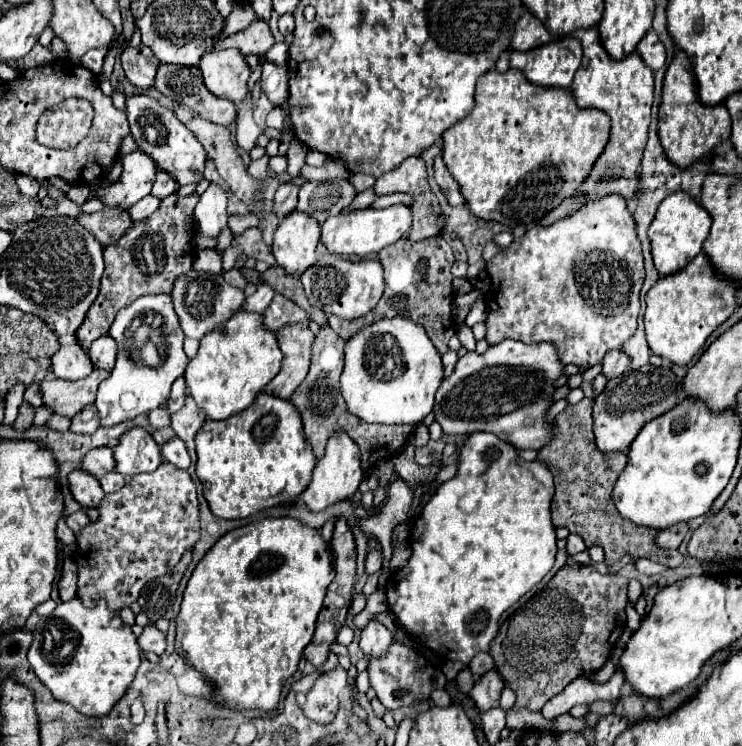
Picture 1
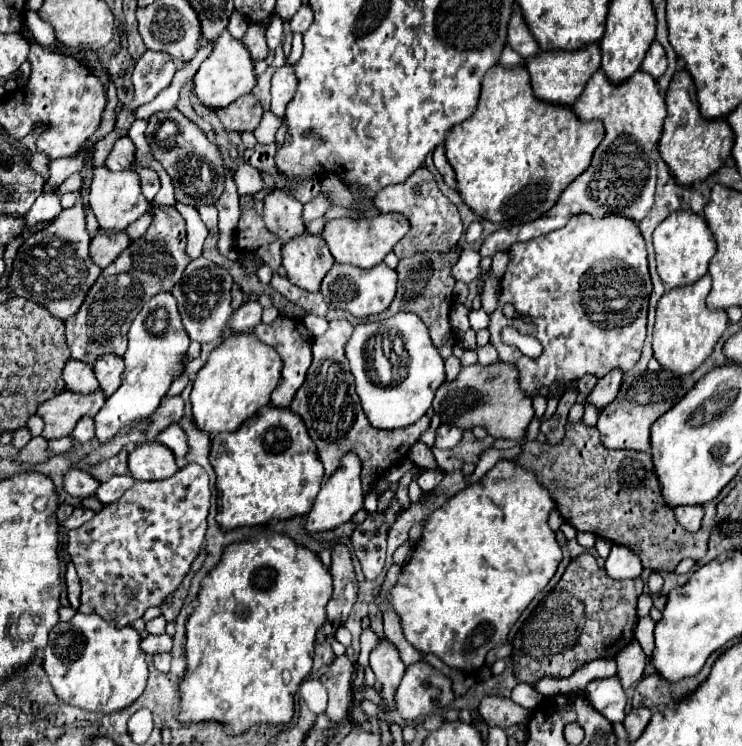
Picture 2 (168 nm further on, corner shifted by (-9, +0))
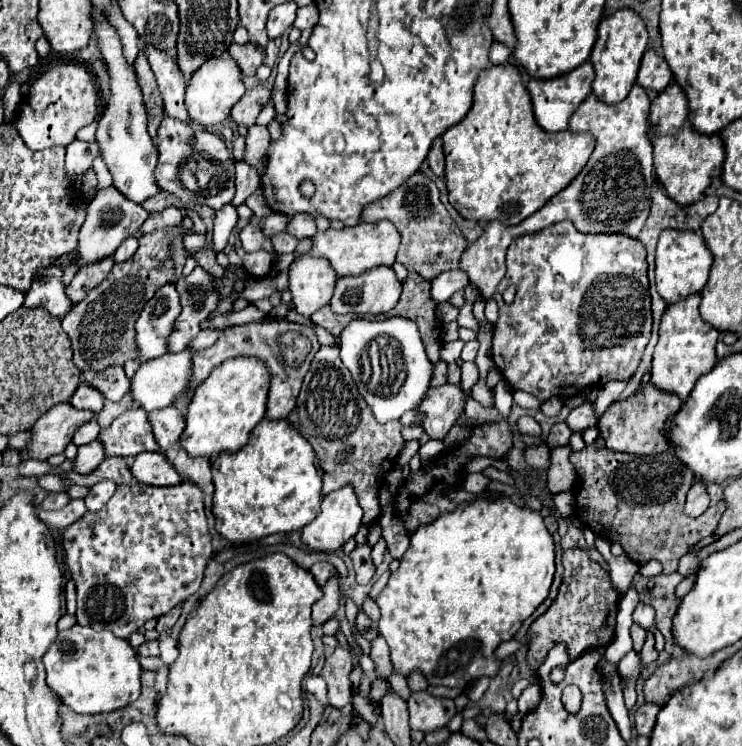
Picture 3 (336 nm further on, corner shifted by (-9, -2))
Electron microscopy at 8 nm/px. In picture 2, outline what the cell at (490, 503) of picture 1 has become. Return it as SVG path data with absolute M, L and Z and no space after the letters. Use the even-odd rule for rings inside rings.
M500 460L492 470L488 470L476 484L468 486L466 490L454 494L452 498L446 500L446 504L438 510L434 510L426 522L424 522L424 528L422 528L422 538L416 542L414 550L412 550L412 556L410 560L402 566L400 570L400 576L398 576L398 582L388 590L388 604L392 606L392 610L398 614L400 618L400 624L402 624L402 632L406 636L406 640L420 652L424 654L434 654L438 656L444 664L448 664L450 668L458 670L458 672L466 672L466 674L472 674L472 672L478 672L482 666L484 666L484 658L488 654L488 650L492 650L494 646L506 642L506 636L510 632L510 628L516 624L516 620L520 618L520 614L524 612L524 608L544 590L544 586L550 582L550 578L554 576L560 560L562 560L562 552L560 552L560 546L556 542L556 536L554 532L550 530L548 526L548 514L550 510L554 508L552 504L552 496L548 490L544 490L534 472L528 472L524 468L520 468L518 464L514 464L512 460Z

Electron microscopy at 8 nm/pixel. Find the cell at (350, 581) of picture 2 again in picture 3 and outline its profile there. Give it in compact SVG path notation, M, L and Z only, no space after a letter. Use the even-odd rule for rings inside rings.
M336 574L324 584L324 596L314 604L314 610L312 610L314 626L322 626L326 620L330 620L336 614L340 606L340 596L342 596L340 576Z

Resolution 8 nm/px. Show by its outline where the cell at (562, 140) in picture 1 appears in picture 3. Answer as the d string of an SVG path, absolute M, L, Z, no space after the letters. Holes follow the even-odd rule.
M516 64L490 66L480 72L474 86L474 104L462 122L448 128L442 136L446 154L446 186L450 204L468 220L500 220L502 224L520 224L538 212L554 194L564 190L586 166L592 150L592 134L574 134L572 130L546 132L538 126L530 94L522 82Z

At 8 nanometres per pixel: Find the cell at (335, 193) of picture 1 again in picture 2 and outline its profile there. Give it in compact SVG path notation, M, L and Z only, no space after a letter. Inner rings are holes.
M320 194L318 198L314 198L312 202L304 204L304 210L302 210L302 220L308 222L308 220L314 220L314 218L320 218L326 210L330 208L330 202L324 194Z

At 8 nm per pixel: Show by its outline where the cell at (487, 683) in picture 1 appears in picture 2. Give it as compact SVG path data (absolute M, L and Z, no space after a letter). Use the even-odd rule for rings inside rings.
M486 696L480 702L480 714L488 726L500 726L508 730L510 726L522 722L528 716L528 710L516 706L510 698Z

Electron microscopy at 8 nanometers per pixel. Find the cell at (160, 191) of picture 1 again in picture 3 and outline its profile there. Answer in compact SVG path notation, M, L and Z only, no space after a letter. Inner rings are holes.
M94 10L94 22L96 22L96 36L102 48L102 58L108 64L110 70L110 90L112 96L108 100L106 110L102 112L98 120L98 132L96 140L102 150L102 158L114 178L114 186L132 202L142 204L144 200L156 196L160 188L156 186L154 168L158 164L158 150L148 136L146 130L146 108L140 94L140 86L136 82L134 66L128 66L122 56L122 46L116 30L110 26L102 10Z

